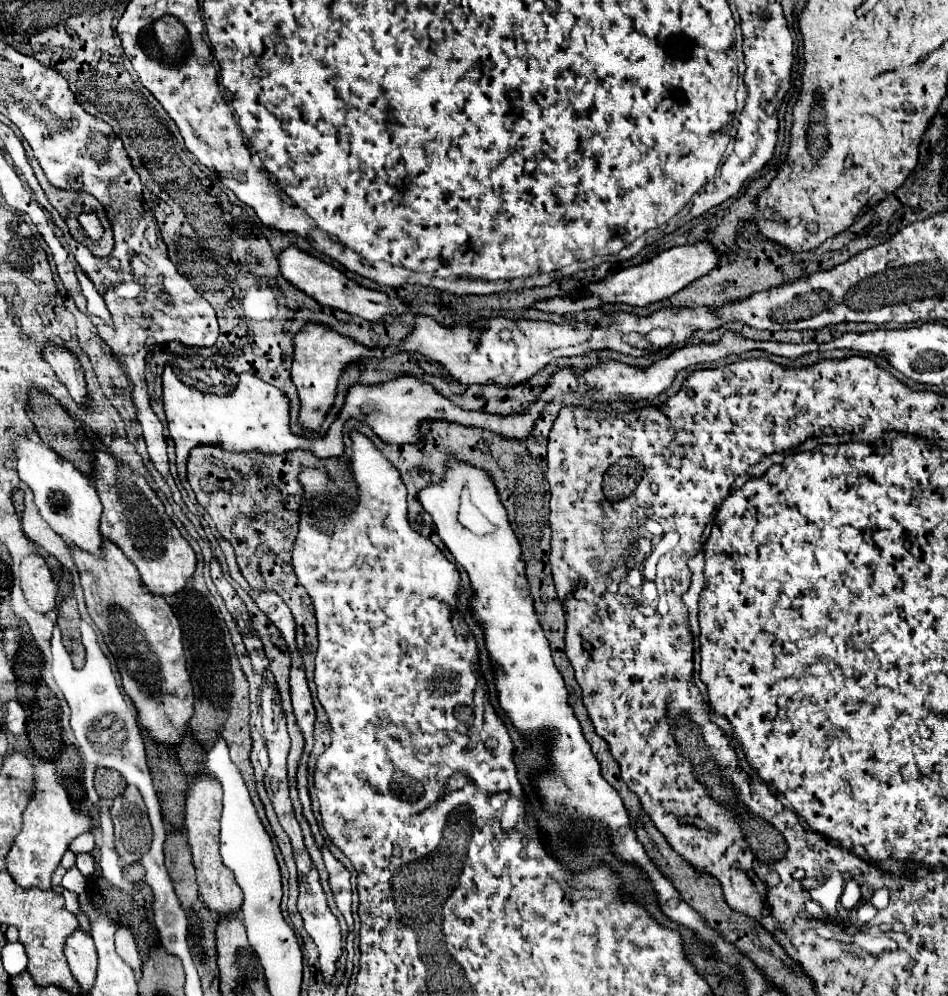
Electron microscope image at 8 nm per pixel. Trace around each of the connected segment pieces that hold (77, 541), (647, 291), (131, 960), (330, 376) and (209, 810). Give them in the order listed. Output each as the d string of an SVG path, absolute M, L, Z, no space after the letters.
M21 440L15 444L17 452L17 470L19 478L27 482L27 486L35 494L35 504L43 516L43 520L49 524L49 528L61 536L69 548L83 550L95 556L103 556L103 536L99 532L99 518L103 512L103 504L99 500L99 494L91 480L81 474L71 462L57 456L47 444L33 442L33 440Z
M697 240L693 244L673 246L665 252L659 252L649 262L643 262L643 264L633 266L633 268L619 270L617 274L607 276L601 282L589 284L589 294L591 294L589 298L575 300L571 296L559 296L559 298L535 302L535 308L545 310L545 312L555 312L555 314L569 314L569 312L577 312L577 310L585 310L585 308L599 308L605 302L647 306L651 302L659 302L659 300L673 296L675 292L683 290L687 284L691 284L699 276L705 276L707 272L711 272L719 264L719 260L721 260L721 254L715 250L715 246L709 240Z
M123 926L117 928L117 952L119 952L119 956L133 968L135 976L141 978L141 958L139 958L137 946L135 946L135 938L133 938L133 934L131 934L127 928L123 928Z
M307 322L295 336L293 336L293 366L291 366L291 376L293 384L299 390L299 400L301 400L301 412L299 420L305 428L317 430L327 414L327 410L333 406L335 398L335 388L337 380L341 376L341 370L349 364L355 362L363 356L377 356L379 348L367 348L361 342L357 342L351 336L343 336L335 332L331 326L321 324L321 322Z
M199 776L189 784L187 806L185 806L185 828L189 836L189 846L193 854L193 866L197 870L197 884L205 908L215 912L219 918L231 918L241 912L243 892L235 884L231 872L221 862L219 856L219 820L221 820L221 788L211 776Z

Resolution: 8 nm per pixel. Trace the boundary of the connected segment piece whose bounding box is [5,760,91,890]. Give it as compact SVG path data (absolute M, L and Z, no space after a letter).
M35 760L35 794L23 812L23 830L7 854L7 872L23 888L51 888L51 874L59 866L71 840L91 830L91 816L75 812L65 788L59 784L55 766L47 760Z

